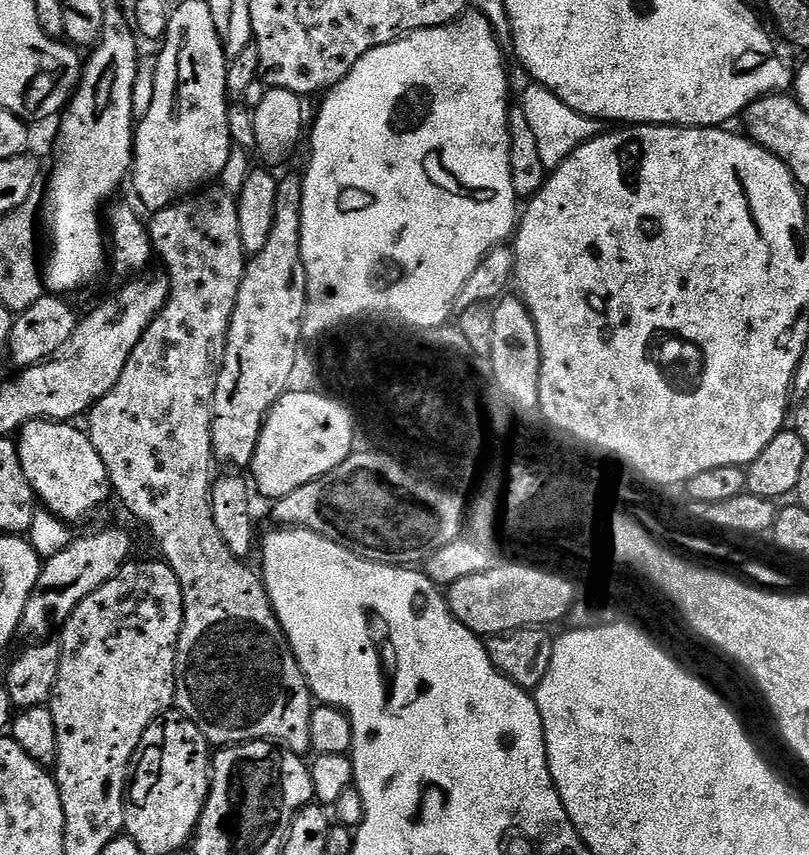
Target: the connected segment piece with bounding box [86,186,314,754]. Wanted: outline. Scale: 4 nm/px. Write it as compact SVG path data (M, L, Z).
M219 186L205 189L196 197L177 202L170 207L151 215L148 222L148 233L152 239L152 247L158 260L164 263L166 277L171 283L169 296L164 308L154 318L149 328L142 334L141 341L134 347L133 353L126 362L122 376L112 390L102 397L90 412L87 413L86 431L90 442L94 442L94 450L98 450L98 458L102 458L102 466L106 466L106 474L112 483L115 499L124 503L124 508L136 520L152 527L152 536L160 547L159 555L163 563L174 570L178 578L178 586L182 586L182 602L184 603L184 621L180 631L180 641L176 647L176 699L175 707L198 730L202 730L204 737L212 746L231 746L234 744L249 744L251 740L271 740L291 752L301 754L311 749L310 742L310 714L314 707L314 697L298 662L294 658L294 650L278 622L278 618L272 609L272 603L268 597L268 591L264 588L263 579L256 576L247 567L245 561L239 560L230 550L226 550L226 542L222 542L222 534L218 534L218 526L214 522L214 510L212 509L212 481L214 471L214 457L212 454L212 403L214 402L214 390L218 386L218 374L224 361L224 351L228 341L230 330L230 318L234 314L234 306L242 297L246 269L246 253L242 246L241 228L238 224L237 197L225 191Z

